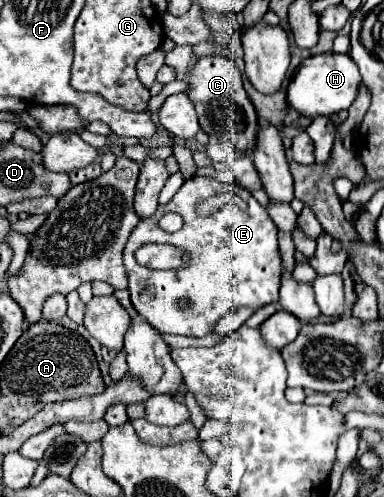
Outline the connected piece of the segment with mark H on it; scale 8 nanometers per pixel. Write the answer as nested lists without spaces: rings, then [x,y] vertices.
[[[322,53],[302,61],[296,77],[288,85],[288,103],[292,109],[296,109],[306,117],[334,115],[340,109],[350,109],[350,105],[358,95],[360,85],[362,85],[360,71],[350,55]]]

